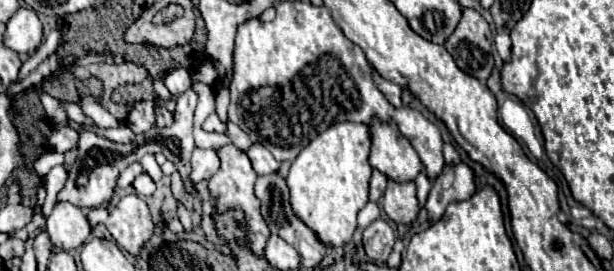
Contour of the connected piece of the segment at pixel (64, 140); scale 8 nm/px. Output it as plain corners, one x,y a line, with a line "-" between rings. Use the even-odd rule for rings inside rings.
51,125
51,133
47,135
47,141
49,141
53,151
65,153
71,147
77,147
79,133
67,125

